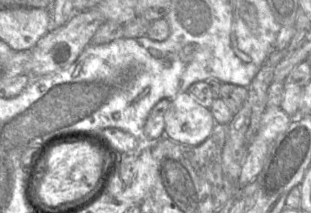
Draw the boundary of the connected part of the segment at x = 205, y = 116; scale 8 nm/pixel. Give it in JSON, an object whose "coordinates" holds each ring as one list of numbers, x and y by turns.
{"coordinates":[[188,92,171,99,164,122,164,137,188,146,203,143,216,124,210,109,200,105]]}

